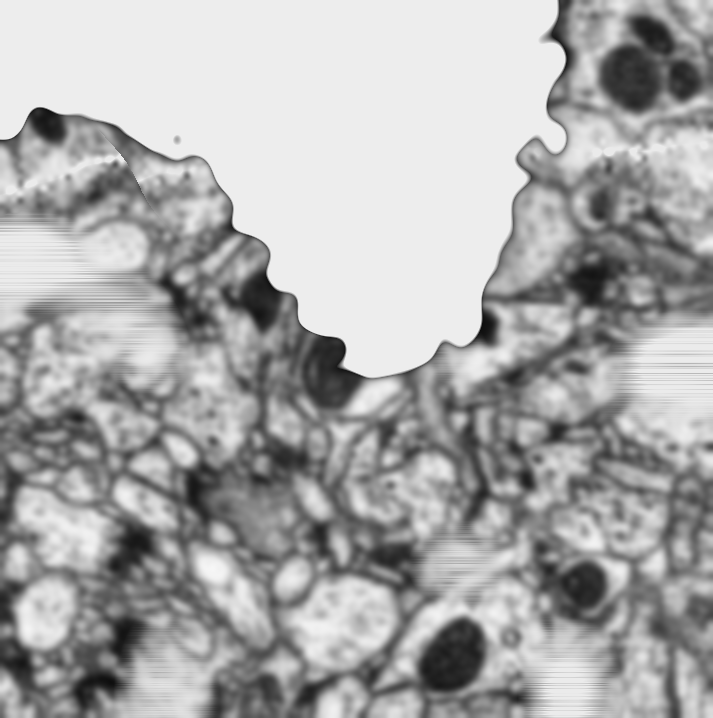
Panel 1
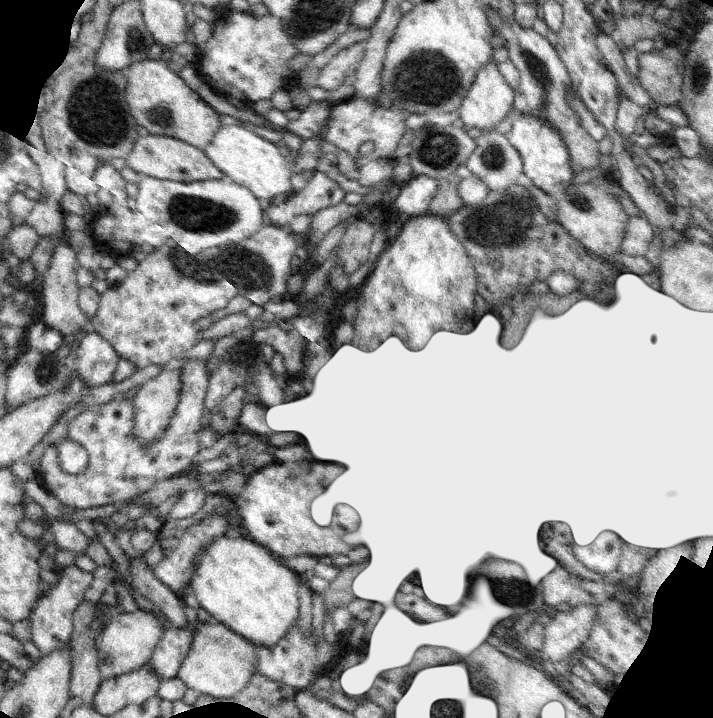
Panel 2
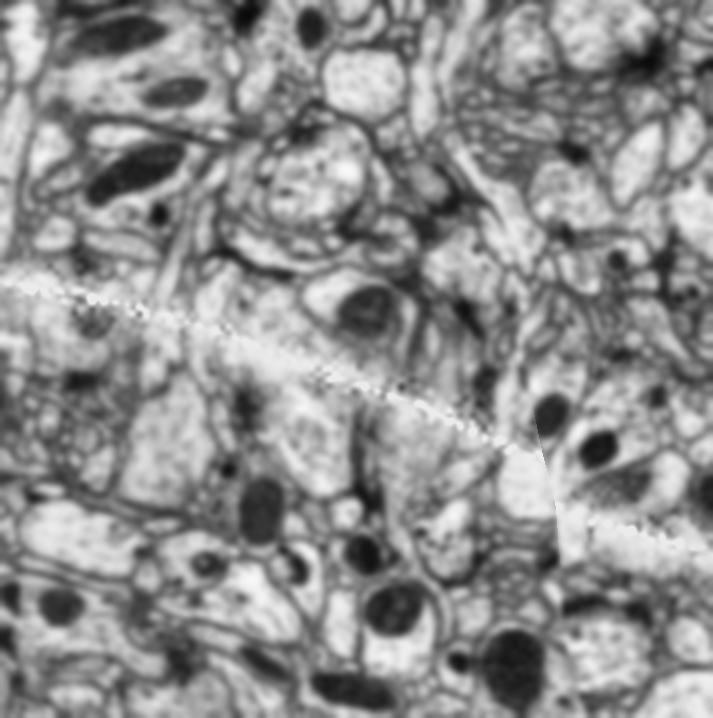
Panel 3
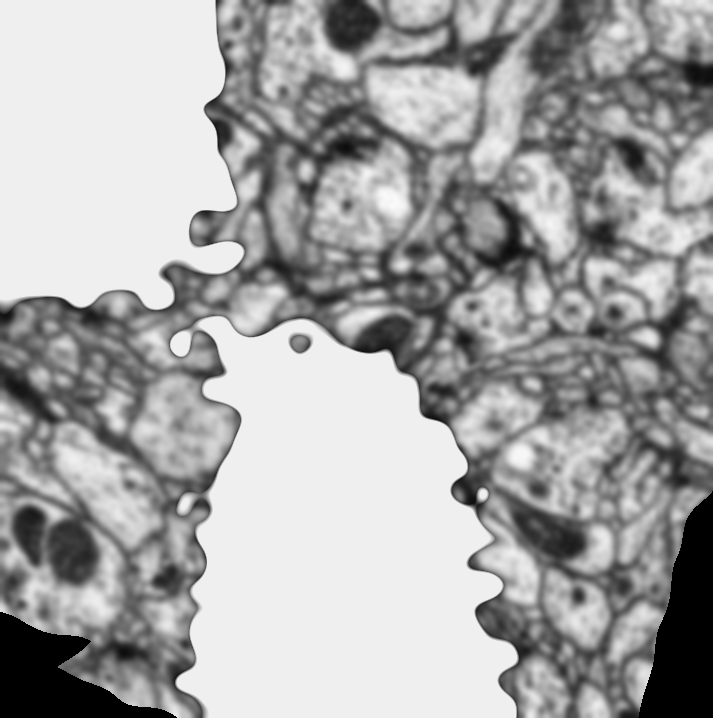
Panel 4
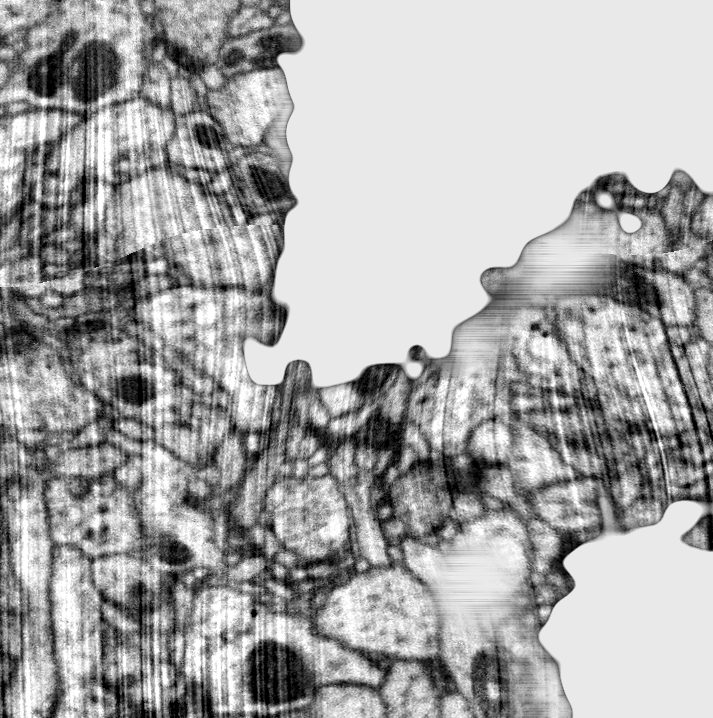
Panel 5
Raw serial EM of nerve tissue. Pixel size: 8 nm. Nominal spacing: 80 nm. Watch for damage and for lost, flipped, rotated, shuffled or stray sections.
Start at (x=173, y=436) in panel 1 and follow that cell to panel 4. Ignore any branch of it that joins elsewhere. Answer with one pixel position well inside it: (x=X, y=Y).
(x=539, y=296)

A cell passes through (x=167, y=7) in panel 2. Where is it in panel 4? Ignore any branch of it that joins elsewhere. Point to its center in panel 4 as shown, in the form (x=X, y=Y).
(x=594, y=710)

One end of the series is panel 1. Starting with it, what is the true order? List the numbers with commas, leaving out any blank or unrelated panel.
1, 5, 4, 3, 2

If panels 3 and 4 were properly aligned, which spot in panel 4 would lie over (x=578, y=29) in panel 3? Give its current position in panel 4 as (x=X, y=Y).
(x=661, y=23)

